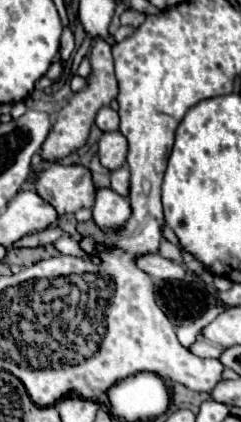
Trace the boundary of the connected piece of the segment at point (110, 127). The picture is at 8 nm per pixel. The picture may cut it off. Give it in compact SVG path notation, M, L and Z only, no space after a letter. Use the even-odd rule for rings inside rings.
M109 106L101 108L97 118L95 118L95 124L103 130L103 132L113 132L113 130L119 130L119 114L115 110L111 110Z

